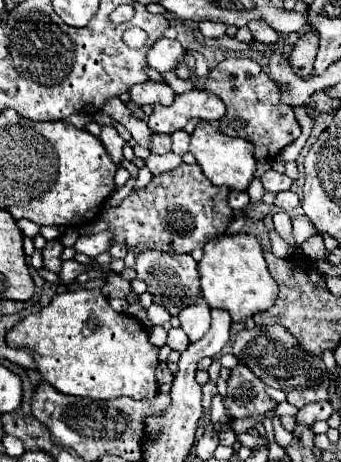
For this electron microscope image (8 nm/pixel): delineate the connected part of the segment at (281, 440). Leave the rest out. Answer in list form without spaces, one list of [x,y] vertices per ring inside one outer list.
[[[273,414],[271,420],[273,420],[273,432],[275,432],[275,440],[277,440],[277,444],[279,444],[279,446],[287,446],[287,444],[293,440],[291,432],[287,432],[287,430],[281,426],[277,414]]]

